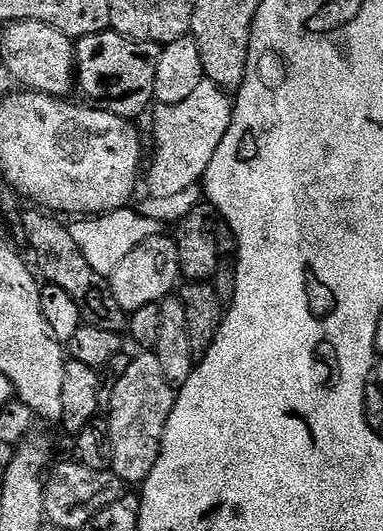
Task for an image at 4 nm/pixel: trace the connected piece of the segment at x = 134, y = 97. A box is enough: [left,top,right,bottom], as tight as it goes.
[75,29,161,120]

